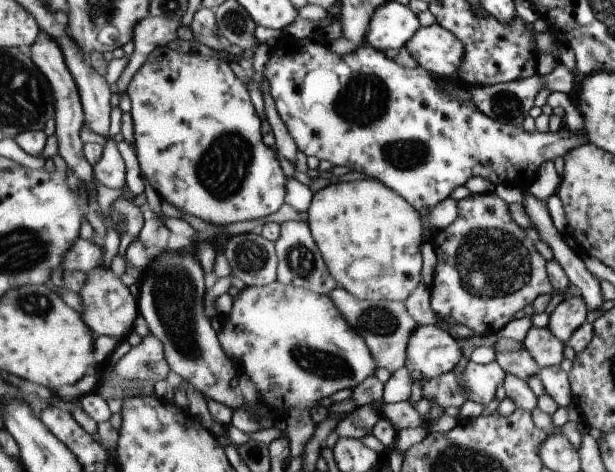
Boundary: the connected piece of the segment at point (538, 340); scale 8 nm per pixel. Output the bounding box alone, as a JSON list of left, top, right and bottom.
[523,327,565,369]

